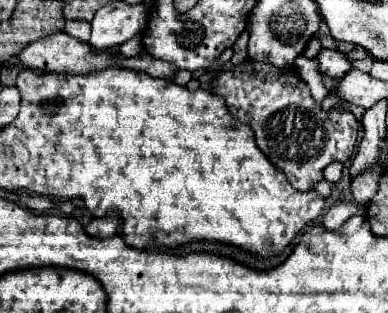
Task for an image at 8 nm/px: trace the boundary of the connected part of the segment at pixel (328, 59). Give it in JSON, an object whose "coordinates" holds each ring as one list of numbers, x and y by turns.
{"coordinates":[[322,48,322,50,316,54,314,60,316,60,316,64,318,64,320,74,330,76,330,78,340,78,340,76,344,76,344,74,350,70,350,62,348,62,338,50]]}

